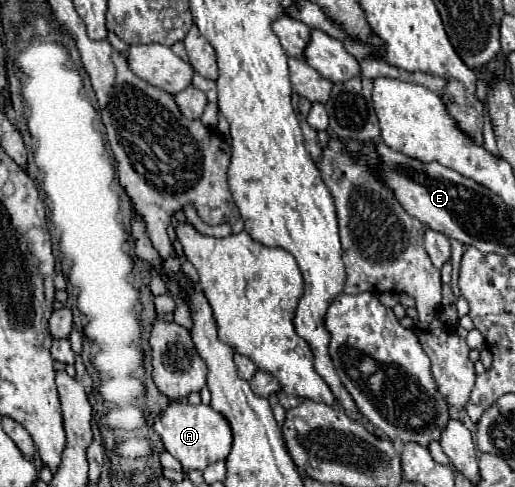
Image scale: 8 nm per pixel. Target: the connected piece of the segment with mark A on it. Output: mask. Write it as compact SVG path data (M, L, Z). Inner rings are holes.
M173 401L165 411L159 413L155 421L155 431L163 439L165 449L181 461L185 471L199 469L203 471L207 465L227 459L231 451L231 427L223 415L213 411L209 405L189 405L187 401Z

